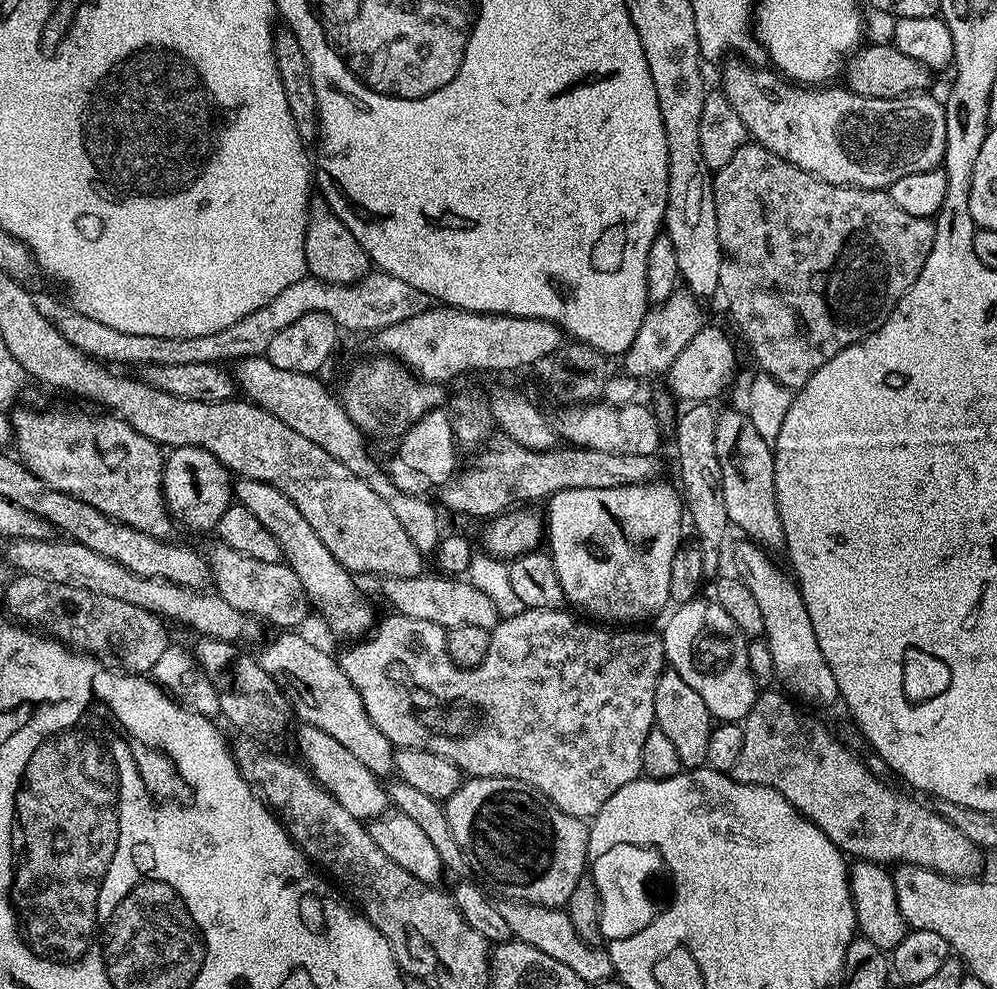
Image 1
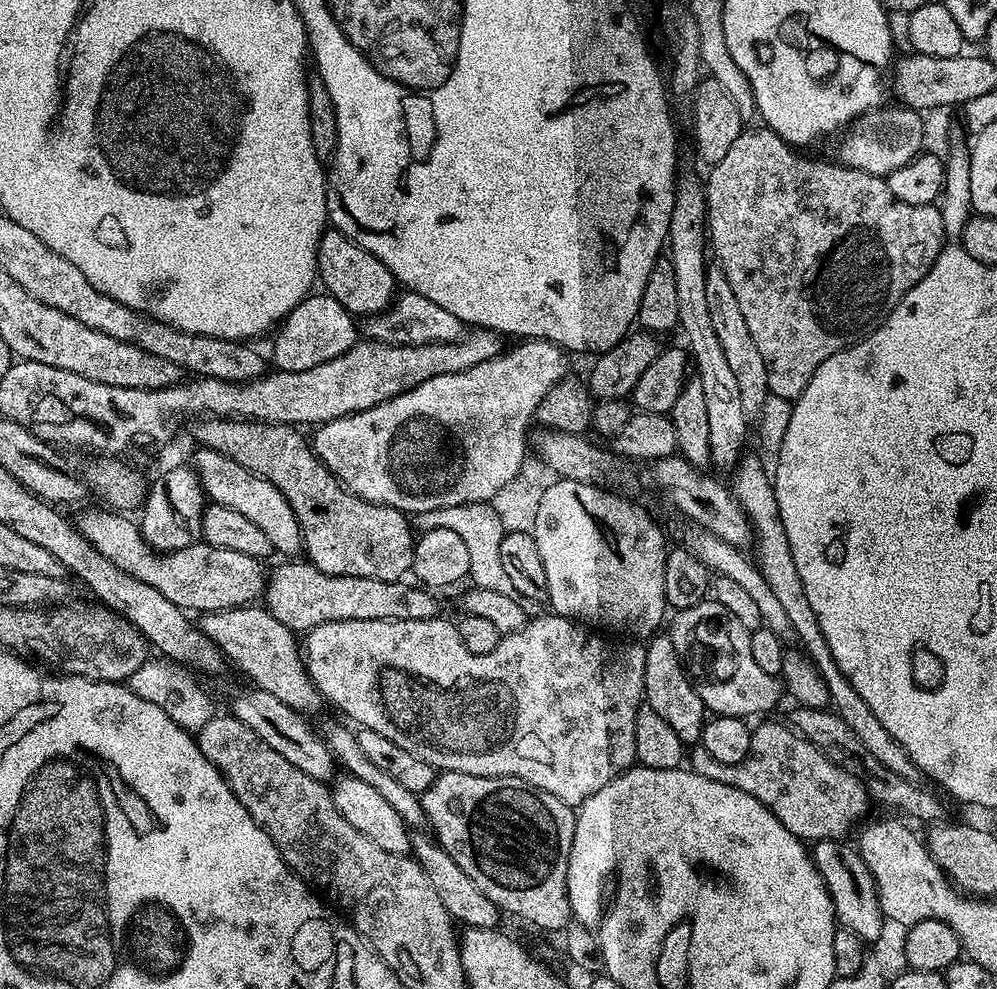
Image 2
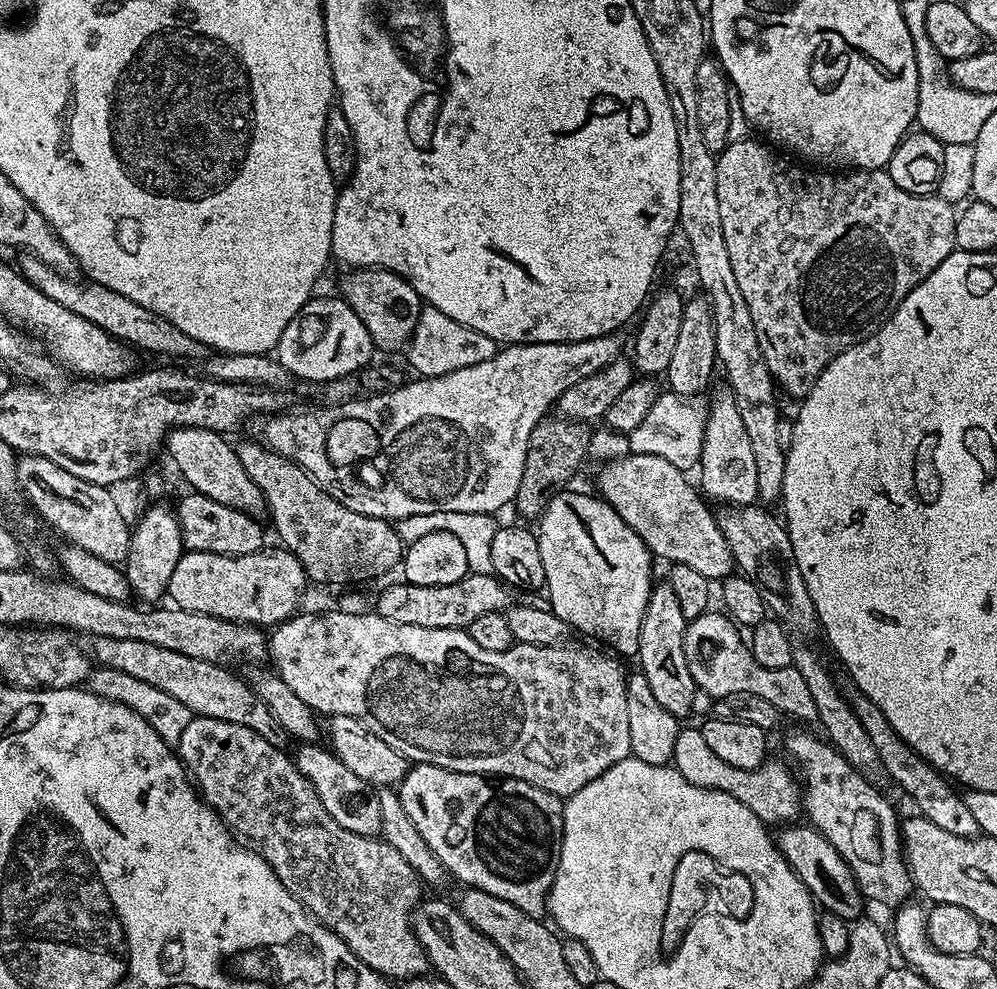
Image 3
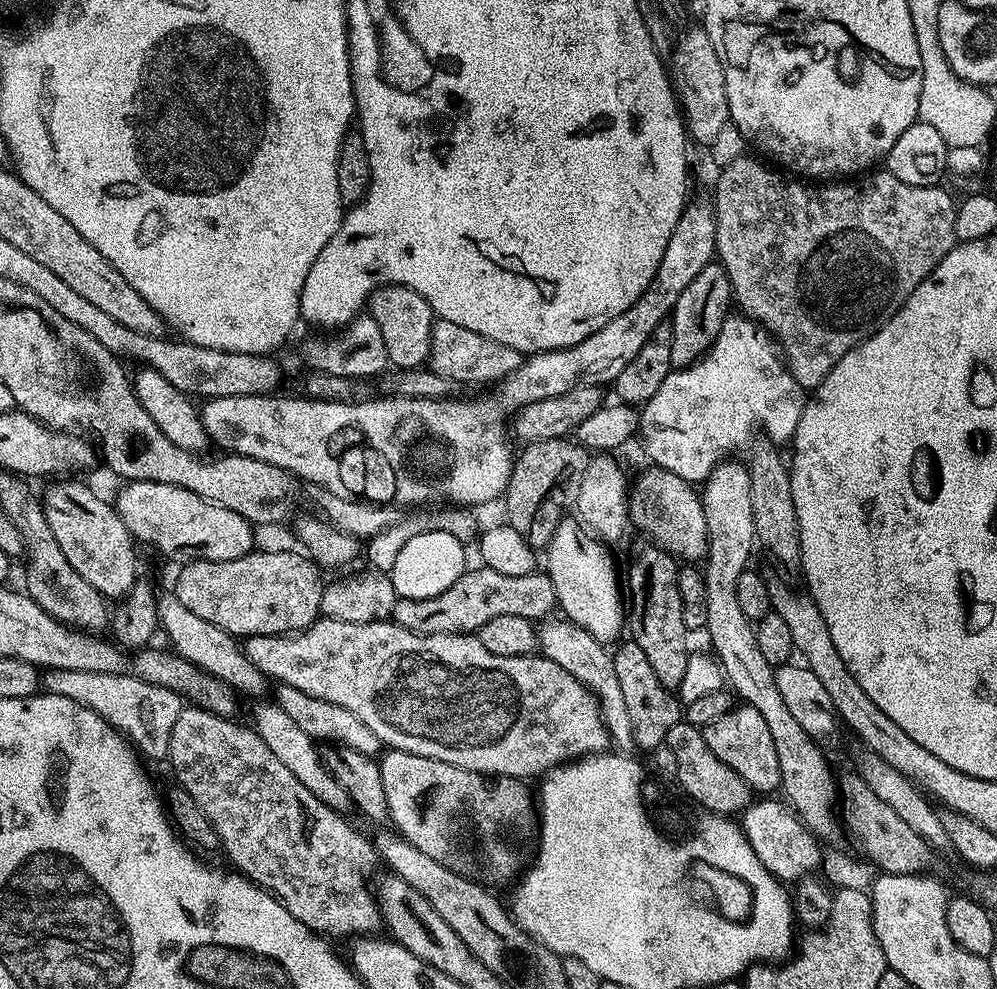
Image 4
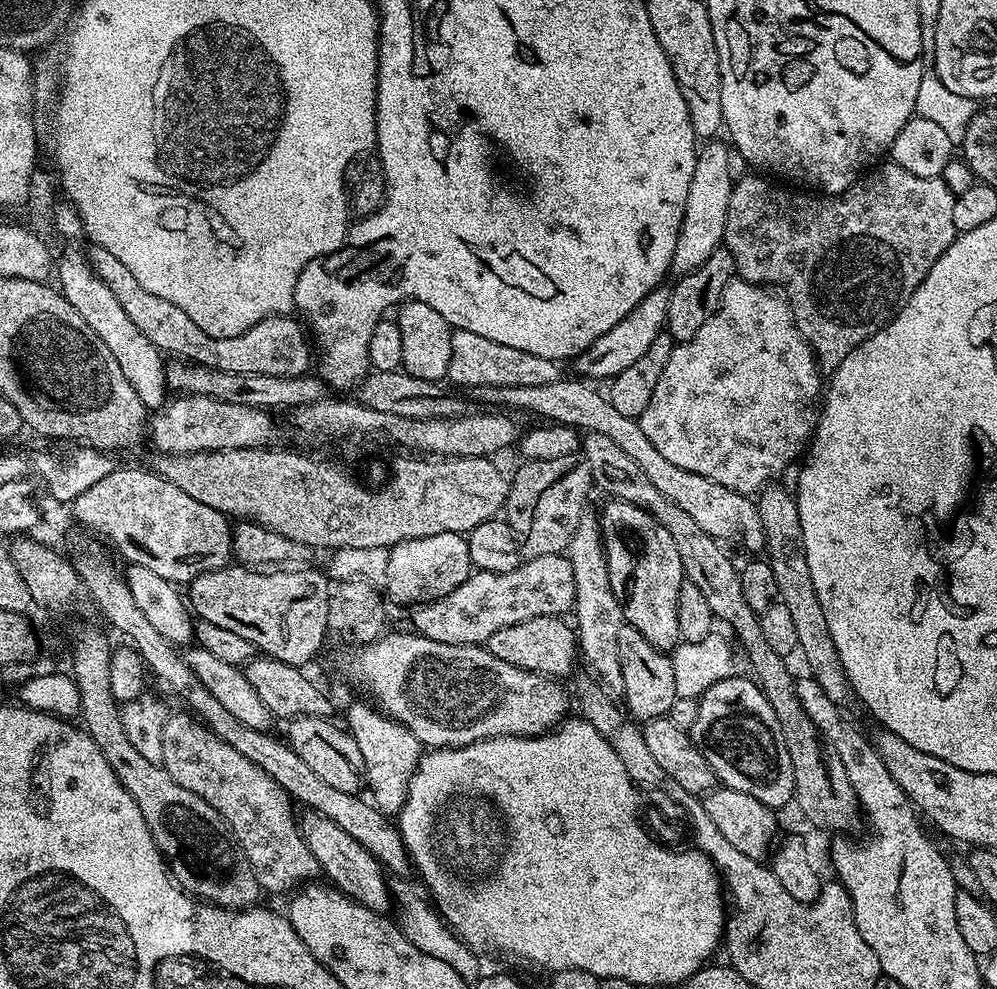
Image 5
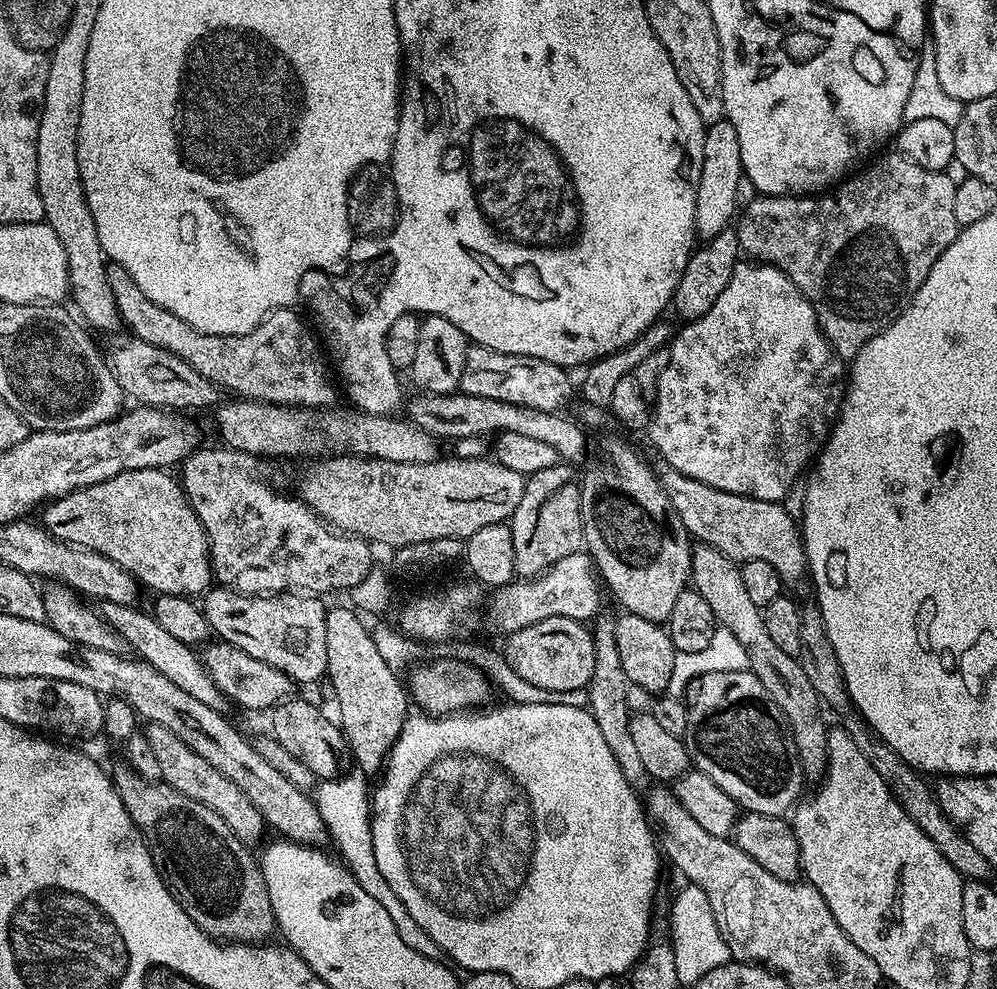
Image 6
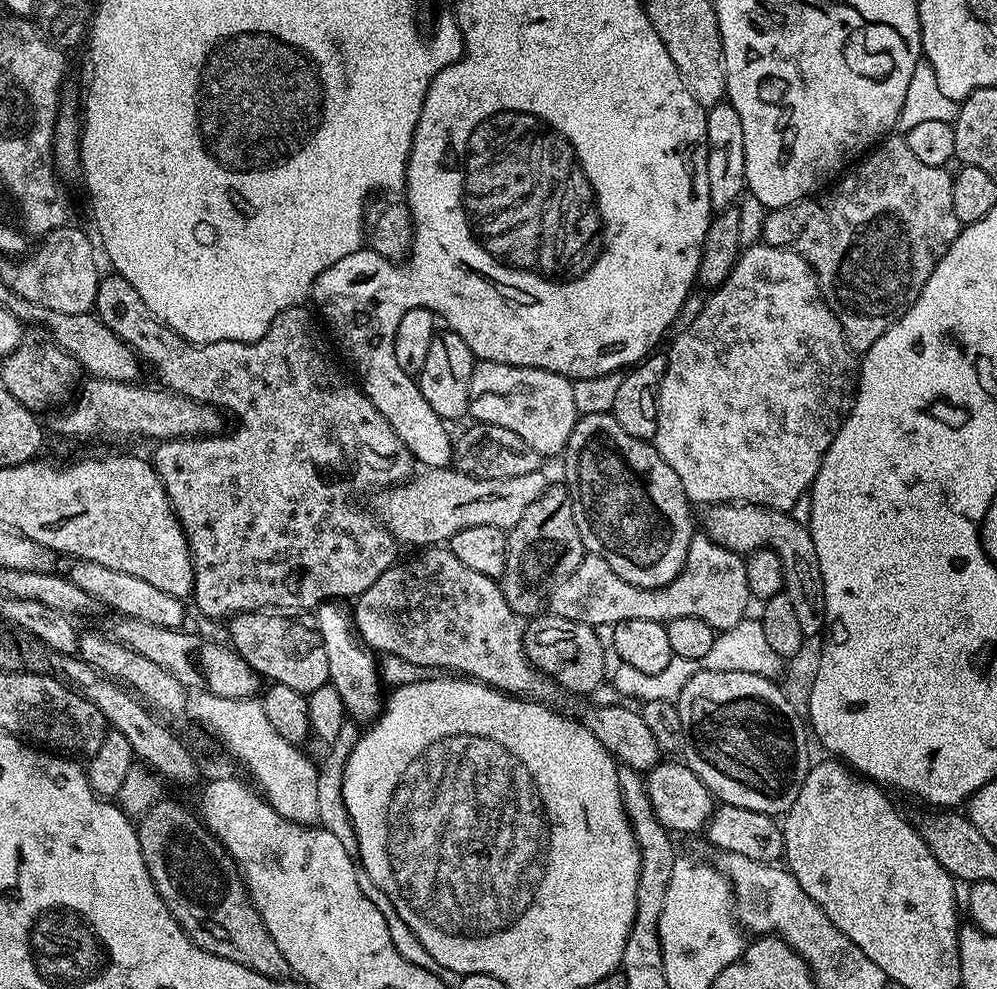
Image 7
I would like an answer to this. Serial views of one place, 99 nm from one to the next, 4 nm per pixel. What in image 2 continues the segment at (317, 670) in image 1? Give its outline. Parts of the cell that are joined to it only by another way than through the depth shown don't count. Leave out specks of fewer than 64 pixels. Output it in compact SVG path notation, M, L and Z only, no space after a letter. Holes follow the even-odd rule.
M224 608L220 612L201 615L198 627L206 634L206 638L210 638L210 642L214 642L225 661L229 665L237 664L252 679L249 681L255 687L266 690L266 694L274 694L278 702L286 702L286 706L301 714L319 710L322 697L308 677L297 633L282 626L282 622L274 619L267 608Z

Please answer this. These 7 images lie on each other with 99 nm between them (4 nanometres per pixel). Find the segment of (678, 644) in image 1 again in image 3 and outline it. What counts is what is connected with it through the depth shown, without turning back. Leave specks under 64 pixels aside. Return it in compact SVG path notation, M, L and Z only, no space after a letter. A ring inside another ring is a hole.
M709 610L698 618L687 621L684 629L684 653L686 666L694 678L697 689L713 698L738 694L750 694L766 698L785 717L793 716L796 720L816 720L814 698L806 690L806 678L798 674L794 667L782 670L766 670L758 666L752 657L752 649L738 633L737 625L723 611Z

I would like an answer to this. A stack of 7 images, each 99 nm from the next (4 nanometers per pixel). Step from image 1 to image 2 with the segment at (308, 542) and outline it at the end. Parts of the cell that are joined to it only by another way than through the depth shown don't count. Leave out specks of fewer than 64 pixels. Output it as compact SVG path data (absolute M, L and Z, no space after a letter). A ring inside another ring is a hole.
M197 447L195 451L190 464L196 469L204 495L211 503L226 506L254 522L254 526L266 536L275 553L298 554L301 551L303 540L297 518L285 496L272 482L254 475L250 470L246 470L246 466L238 466L234 458L226 458L209 448Z

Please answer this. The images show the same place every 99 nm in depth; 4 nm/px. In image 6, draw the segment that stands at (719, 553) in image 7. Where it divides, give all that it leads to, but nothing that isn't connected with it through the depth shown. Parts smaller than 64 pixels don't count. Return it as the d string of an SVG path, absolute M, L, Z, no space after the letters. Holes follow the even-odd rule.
M587 551L566 554L562 562L554 562L547 572L531 578L516 578L510 584L491 593L492 601L487 601L486 612L492 624L501 634L517 632L526 626L534 626L534 622L542 622L542 618L574 618L581 622L591 621L601 615L600 592L602 581L598 569ZM592 616L592 617L591 617Z

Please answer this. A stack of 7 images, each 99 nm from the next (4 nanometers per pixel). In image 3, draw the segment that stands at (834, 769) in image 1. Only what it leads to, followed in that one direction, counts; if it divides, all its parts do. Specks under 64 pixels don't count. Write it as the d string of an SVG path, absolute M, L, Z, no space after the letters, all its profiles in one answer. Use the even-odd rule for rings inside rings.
M684 726L678 734L678 742L674 742L672 764L678 770L678 774L686 778L686 782L710 790L720 790L722 794L730 794L730 798L738 798L738 802L750 806L750 810L754 810L754 814L758 814L758 818L765 824L776 826L781 822L795 821L792 819L798 814L801 815L802 788L793 769L787 763L779 764L772 759L765 759L763 764L749 772L738 766L730 766L730 762L722 762L722 758L718 758L718 754L714 754L714 750L706 746L706 738L699 727Z

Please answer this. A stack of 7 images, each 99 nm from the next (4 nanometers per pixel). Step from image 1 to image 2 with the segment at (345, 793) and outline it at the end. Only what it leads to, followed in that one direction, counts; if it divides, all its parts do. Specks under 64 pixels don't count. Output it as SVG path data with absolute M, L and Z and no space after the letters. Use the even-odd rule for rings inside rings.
M248 686L245 692L240 692L233 698L230 712L238 722L242 722L242 726L250 726L250 730L254 730L254 734L258 734L258 738L262 738L266 746L278 750L278 754L282 754L282 758L286 758L290 766L298 766L302 774L310 774L310 778L321 782L333 779L332 752L321 738L319 731L315 727L310 728L304 722L305 717L290 706L286 706L286 702L278 702L274 694L266 694L266 690Z

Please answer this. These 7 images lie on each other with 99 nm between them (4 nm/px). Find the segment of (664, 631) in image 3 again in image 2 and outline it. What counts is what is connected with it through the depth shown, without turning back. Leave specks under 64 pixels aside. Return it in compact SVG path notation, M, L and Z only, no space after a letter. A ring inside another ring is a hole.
M656 634L646 644L646 678L644 698L647 707L653 708L664 721L678 734L685 746L700 744L700 735L706 723L706 709L702 698L694 690L683 663L674 650L671 635Z

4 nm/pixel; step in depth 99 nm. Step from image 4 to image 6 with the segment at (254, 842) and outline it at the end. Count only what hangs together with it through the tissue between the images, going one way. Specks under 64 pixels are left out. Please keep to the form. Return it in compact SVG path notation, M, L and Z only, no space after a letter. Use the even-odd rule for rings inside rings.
M148 724L142 735L150 742L154 758L158 758L158 766L162 770L160 780L163 783L174 786L174 790L186 794L186 798L194 798L194 802L202 802L202 806L210 806L210 810L214 810L214 814L223 818L226 826L230 826L232 833L244 841L245 845L252 846L252 843L266 832L262 814L258 814L250 798L246 798L246 794L242 794L242 790L238 790L238 786L234 786L234 782L230 782L226 774L214 770L214 766L210 766L206 758L194 754L194 750L190 750L190 746L186 746L186 742L178 738L178 734L166 730L166 726Z

